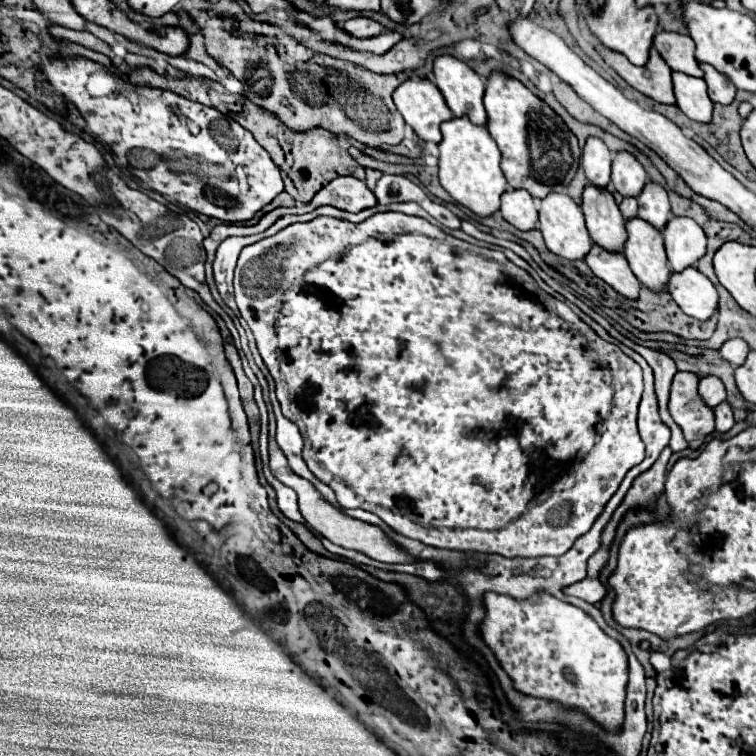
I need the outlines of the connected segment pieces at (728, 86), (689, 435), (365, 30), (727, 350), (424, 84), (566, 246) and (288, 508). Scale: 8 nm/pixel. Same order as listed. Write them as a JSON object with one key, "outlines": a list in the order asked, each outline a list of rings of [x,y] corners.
{"outlines":[[[[702,63],[700,67],[704,71],[704,81],[708,83],[708,95],[710,95],[710,99],[714,103],[720,103],[720,105],[730,105],[734,101],[736,87],[728,79],[724,79],[724,75],[718,73],[712,65]]],[[[676,373],[670,391],[668,411],[680,425],[690,449],[700,449],[714,431],[714,413],[700,401],[698,377],[694,373]]],[[[354,17],[354,19],[350,19],[350,21],[342,23],[342,29],[348,35],[354,35],[354,37],[372,37],[374,33],[382,33],[380,23],[376,23],[372,19],[366,19],[366,17]]],[[[730,339],[730,341],[726,341],[726,343],[722,345],[720,357],[722,357],[724,361],[728,361],[730,365],[740,367],[740,365],[744,363],[748,351],[750,351],[750,349],[748,349],[748,345],[746,345],[742,339]]],[[[408,79],[394,91],[394,103],[404,121],[422,141],[440,143],[440,123],[452,119],[440,91],[428,79]]],[[[552,193],[540,201],[540,231],[546,247],[566,259],[578,261],[588,255],[592,241],[580,207],[562,193]]],[[[268,479],[268,483],[276,489],[280,511],[282,511],[288,519],[292,519],[292,521],[296,521],[296,523],[306,523],[306,521],[304,521],[304,517],[302,517],[302,515],[300,515],[300,511],[298,511],[296,493],[294,493],[290,487],[286,487],[286,485],[282,485],[280,481],[276,481],[276,479]]]]}

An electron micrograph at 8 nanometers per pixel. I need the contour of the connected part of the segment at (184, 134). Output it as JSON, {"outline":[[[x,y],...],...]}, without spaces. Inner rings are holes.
{"outline":[[[58,57],[48,67],[44,67],[44,75],[48,77],[48,81],[56,91],[60,91],[68,101],[72,101],[80,109],[80,113],[84,113],[84,119],[88,121],[90,127],[90,135],[94,135],[100,143],[110,147],[110,151],[116,155],[118,167],[122,169],[132,167],[128,163],[128,151],[136,147],[154,151],[160,159],[160,163],[154,169],[130,169],[130,171],[134,175],[136,171],[144,171],[144,175],[152,179],[152,189],[164,195],[166,199],[170,199],[172,203],[178,203],[180,207],[188,207],[196,213],[202,213],[206,217],[216,217],[226,223],[244,223],[250,221],[264,205],[268,205],[278,193],[284,191],[280,171],[272,163],[266,149],[258,145],[258,141],[252,137],[250,131],[246,131],[230,117],[222,115],[212,107],[200,105],[196,101],[188,101],[170,91],[132,86],[124,79],[104,71],[104,67],[100,67],[98,63],[80,57],[76,59]]]}

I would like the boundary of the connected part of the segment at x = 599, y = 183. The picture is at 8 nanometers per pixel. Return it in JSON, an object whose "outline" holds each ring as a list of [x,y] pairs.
{"outline":[[[590,137],[582,151],[582,167],[586,173],[588,185],[606,189],[610,183],[608,179],[610,163],[612,163],[612,153],[608,151],[608,147],[600,139]]]}

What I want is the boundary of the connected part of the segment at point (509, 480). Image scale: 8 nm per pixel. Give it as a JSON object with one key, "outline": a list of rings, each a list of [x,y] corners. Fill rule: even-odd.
{"outline":[[[388,211],[388,213],[376,213],[376,215],[374,215],[374,217],[370,217],[370,219],[366,219],[366,221],[364,221],[364,223],[358,223],[358,225],[354,225],[354,223],[348,223],[348,221],[340,221],[340,219],[332,219],[332,217],[328,217],[328,219],[326,219],[326,217],[318,217],[318,219],[316,219],[316,221],[328,221],[328,225],[326,225],[326,227],[328,227],[328,235],[322,235],[322,241],[316,241],[316,259],[318,259],[318,257],[324,257],[324,261],[322,261],[322,259],[320,259],[320,263],[318,263],[318,261],[312,261],[312,263],[304,263],[304,259],[302,259],[302,229],[304,229],[304,223],[294,223],[294,225],[290,225],[290,227],[286,227],[286,229],[282,229],[282,231],[280,231],[280,233],[276,233],[276,235],[274,235],[274,237],[268,237],[268,239],[262,239],[262,241],[258,241],[258,243],[254,243],[254,245],[248,245],[248,247],[244,247],[244,249],[242,249],[242,253],[240,253],[240,257],[238,257],[238,265],[236,265],[236,273],[234,273],[234,297],[236,297],[236,305],[238,305],[238,311],[240,311],[240,315],[242,315],[242,317],[244,317],[244,321],[246,321],[246,323],[248,323],[248,327],[250,327],[250,329],[252,329],[252,333],[254,333],[254,339],[256,339],[256,347],[258,347],[258,351],[260,351],[260,357],[262,357],[262,359],[264,359],[264,365],[266,365],[266,367],[268,367],[268,371],[270,371],[270,375],[272,375],[272,377],[274,377],[274,381],[276,381],[276,397],[278,397],[278,401],[280,401],[280,407],[282,407],[282,415],[284,415],[284,417],[286,417],[286,419],[290,419],[290,421],[292,421],[292,423],[296,423],[296,425],[298,425],[298,429],[300,429],[300,433],[302,433],[302,437],[304,437],[304,461],[306,461],[306,465],[308,465],[308,469],[310,469],[310,471],[312,471],[312,473],[314,473],[314,477],[316,477],[316,479],[320,479],[320,481],[322,481],[322,483],[326,483],[326,485],[330,485],[330,487],[332,487],[332,491],[334,491],[334,493],[336,493],[336,499],[338,499],[338,503],[340,503],[340,507],[342,507],[342,509],[358,509],[358,507],[360,507],[360,509],[364,509],[364,511],[370,511],[370,513],[374,513],[374,515],[378,515],[378,517],[380,517],[380,519],[382,519],[382,521],[384,521],[384,523],[386,523],[386,525],[388,525],[388,527],[390,527],[390,529],[394,529],[394,531],[396,531],[396,533],[400,533],[400,535],[404,535],[404,537],[410,537],[410,539],[418,539],[418,541],[422,541],[422,543],[424,543],[424,545],[432,545],[432,547],[444,547],[444,549],[458,549],[458,551],[480,551],[480,553],[498,553],[498,555],[504,555],[504,557],[544,557],[544,555],[556,555],[556,557],[558,557],[558,555],[564,555],[564,553],[566,553],[566,551],[568,551],[568,549],[570,549],[570,547],[572,547],[572,545],[574,545],[574,541],[576,541],[576,539],[578,539],[578,537],[580,537],[580,535],[584,535],[584,533],[588,533],[588,531],[590,531],[590,527],[592,527],[592,523],[594,523],[594,521],[596,521],[596,519],[598,519],[598,517],[600,517],[600,513],[602,513],[602,511],[604,511],[604,507],[606,507],[606,503],[608,503],[608,501],[610,501],[610,497],[612,497],[612,495],[614,495],[614,493],[616,493],[616,491],[618,491],[618,487],[620,487],[620,483],[622,483],[622,479],[624,479],[624,475],[626,475],[626,471],[628,471],[628,469],[632,469],[632,467],[634,467],[634,465],[638,465],[638,463],[640,463],[640,461],[642,461],[642,459],[644,459],[644,443],[642,443],[642,439],[640,439],[640,435],[638,435],[638,429],[636,429],[636,415],[638,415],[638,403],[640,403],[640,397],[642,397],[642,369],[640,369],[640,365],[638,365],[638,363],[636,363],[636,361],[632,361],[632,359],[630,359],[630,357],[626,357],[626,355],[624,355],[624,353],[622,353],[622,349],[620,349],[620,347],[618,347],[618,345],[614,345],[614,343],[606,343],[606,341],[604,341],[604,339],[600,339],[600,337],[598,337],[598,335],[596,335],[596,333],[594,333],[594,331],[592,331],[592,329],[590,329],[590,327],[588,327],[588,325],[586,325],[586,323],[584,323],[584,321],[580,321],[580,327],[578,327],[578,325],[576,325],[576,327],[574,327],[574,325],[572,325],[572,321],[568,321],[568,323],[566,323],[566,321],[564,321],[564,319],[560,319],[560,317],[558,317],[558,313],[572,313],[572,311],[570,311],[570,307],[566,307],[566,305],[560,305],[560,303],[558,303],[558,301],[554,301],[554,307],[556,307],[556,311],[552,311],[552,307],[544,307],[544,303],[540,303],[540,299],[536,299],[536,295],[532,295],[532,291],[528,291],[528,287],[524,287],[524,283],[520,283],[520,275],[508,275],[508,273],[506,273],[506,269],[504,269],[504,267],[502,267],[502,265],[500,265],[500,263],[502,263],[502,259],[506,259],[506,257],[504,257],[504,253],[502,253],[502,251],[496,251],[496,249],[484,249],[484,247],[476,247],[476,245],[470,245],[470,243],[466,243],[466,241],[460,241],[460,239],[454,239],[454,237],[450,237],[450,235],[446,235],[446,233],[444,233],[444,231],[440,231],[440,229],[438,229],[438,227],[434,227],[434,225],[430,225],[430,223],[428,223],[428,221],[426,221],[426,219],[420,219],[420,217],[410,217],[410,215],[404,215],[404,213],[392,213],[392,211]],[[586,341],[588,341],[588,343],[592,343],[592,351],[590,351],[590,349],[586,349],[586,347],[584,347],[584,345],[586,345]],[[594,351],[596,351],[596,353],[598,353],[598,355],[600,355],[600,359],[604,359],[604,363],[608,363],[608,367],[612,367],[612,373],[610,373],[610,369],[608,369],[608,367],[606,367],[606,365],[602,365],[602,363],[600,363],[600,361],[598,361],[598,355],[596,355],[596,353],[594,353]],[[380,455],[384,455],[384,457],[392,457],[392,455],[400,455],[400,457],[402,457],[402,459],[400,459],[400,461],[380,461]],[[565,475],[566,475],[566,476],[568,476],[568,477],[570,477],[570,478],[571,478],[571,477],[572,477],[572,478],[571,478],[571,479],[573,479],[573,480],[574,480],[574,481],[575,481],[575,476],[576,476],[576,483],[574,483],[574,485],[576,485],[576,487],[572,487],[572,489],[568,489],[568,491],[550,491],[550,488],[551,488],[551,487],[552,487],[552,488],[553,488],[553,489],[554,489],[554,488],[555,488],[555,485],[554,485],[554,482],[555,482],[555,481],[556,481],[556,479],[563,479],[563,480],[561,480],[561,482],[562,482],[562,483],[563,483],[563,482],[564,482],[564,480],[565,480],[565,478],[560,478],[560,477],[562,477],[562,476],[565,476]],[[544,491],[550,491],[550,493],[548,493],[548,497],[546,497],[546,499],[538,499],[538,497],[540,497],[540,495],[542,495],[542,493],[544,493]]]}

